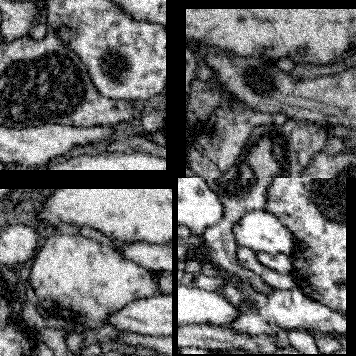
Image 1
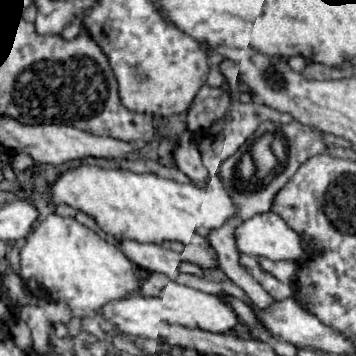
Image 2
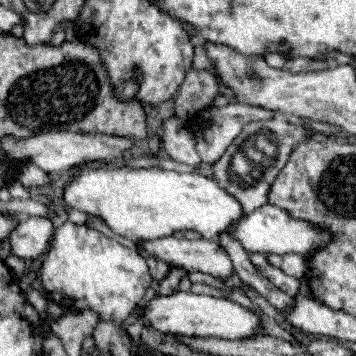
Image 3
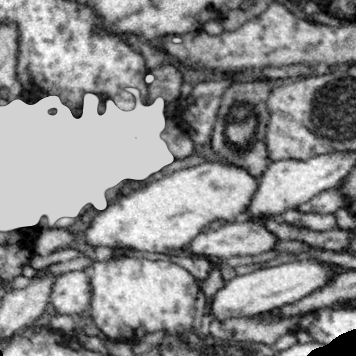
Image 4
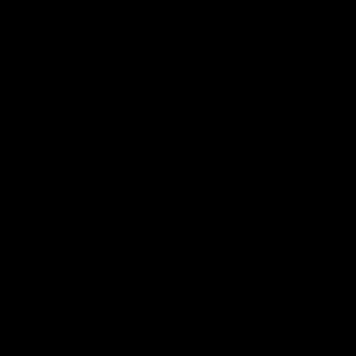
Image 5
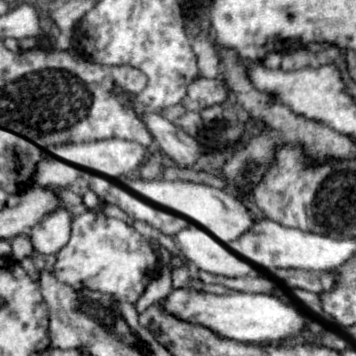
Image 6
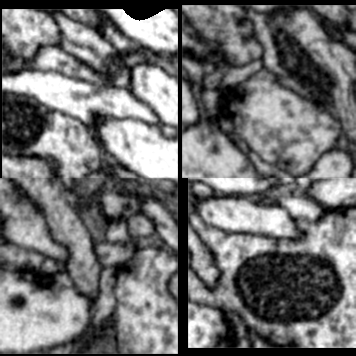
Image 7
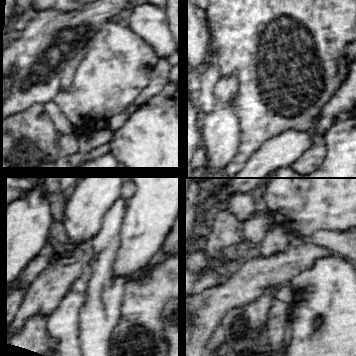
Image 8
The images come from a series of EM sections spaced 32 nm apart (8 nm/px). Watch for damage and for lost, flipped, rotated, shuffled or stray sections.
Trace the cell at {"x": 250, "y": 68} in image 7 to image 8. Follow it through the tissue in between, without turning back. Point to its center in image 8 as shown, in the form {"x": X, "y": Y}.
{"x": 59, "y": 121}

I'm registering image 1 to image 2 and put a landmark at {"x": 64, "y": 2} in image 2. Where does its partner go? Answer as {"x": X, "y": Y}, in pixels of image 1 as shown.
{"x": 28, "y": 1}

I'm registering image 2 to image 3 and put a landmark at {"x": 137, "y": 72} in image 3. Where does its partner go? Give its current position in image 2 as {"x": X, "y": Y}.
{"x": 150, "y": 82}

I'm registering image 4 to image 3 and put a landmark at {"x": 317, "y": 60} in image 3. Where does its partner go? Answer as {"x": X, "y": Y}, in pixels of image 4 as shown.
{"x": 248, "y": 8}

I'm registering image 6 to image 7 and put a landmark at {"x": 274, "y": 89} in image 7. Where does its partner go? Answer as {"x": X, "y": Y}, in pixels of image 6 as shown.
{"x": 121, "y": 287}

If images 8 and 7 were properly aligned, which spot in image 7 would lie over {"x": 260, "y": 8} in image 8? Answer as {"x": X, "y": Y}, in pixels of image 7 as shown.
{"x": 351, "y": 263}

